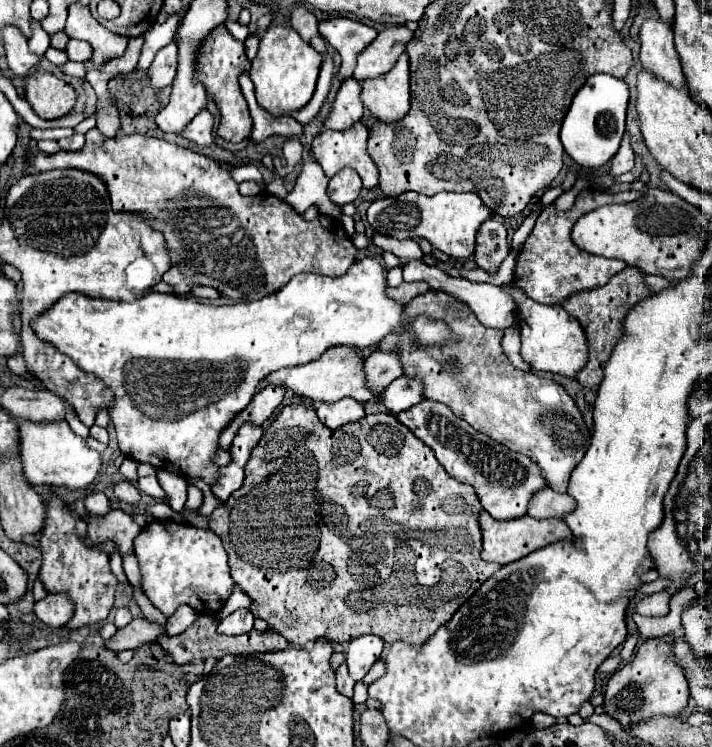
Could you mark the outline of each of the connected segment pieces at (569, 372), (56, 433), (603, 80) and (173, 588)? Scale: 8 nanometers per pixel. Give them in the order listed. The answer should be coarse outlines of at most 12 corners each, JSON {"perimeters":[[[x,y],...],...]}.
{"perimeters":[[[513,289],[521,357],[569,379],[587,363],[581,323]],[[67,421],[19,429],[31,485],[89,487],[101,455]],[[591,75],[575,93],[561,143],[583,167],[605,165],[625,133],[629,85]],[[171,519],[135,539],[141,587],[171,617],[233,593],[221,537]]]}

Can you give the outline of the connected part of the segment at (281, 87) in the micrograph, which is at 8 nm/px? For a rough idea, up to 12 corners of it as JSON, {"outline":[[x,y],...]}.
{"outline":[[271,25],[249,71],[273,117],[307,105],[323,55]]}

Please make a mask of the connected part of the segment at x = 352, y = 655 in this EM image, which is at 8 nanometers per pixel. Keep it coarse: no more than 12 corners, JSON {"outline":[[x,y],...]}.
{"outline":[[377,635],[349,643],[347,665],[355,681],[367,675],[385,643]]}

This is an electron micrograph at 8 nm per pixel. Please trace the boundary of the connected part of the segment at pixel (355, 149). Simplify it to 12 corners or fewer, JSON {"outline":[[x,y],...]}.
{"outline":[[323,131],[311,151],[327,177],[343,167],[375,189],[377,167],[367,155],[369,131]]}

